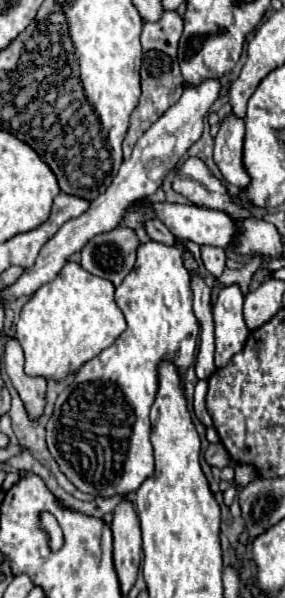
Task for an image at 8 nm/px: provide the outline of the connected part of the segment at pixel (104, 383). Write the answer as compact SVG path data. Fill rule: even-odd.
M177 240L173 246L159 242L147 242L139 246L135 268L115 290L117 306L121 308L127 322L125 332L109 348L79 368L75 380L59 394L53 418L49 418L45 426L45 440L53 460L57 462L59 470L75 484L75 488L85 494L101 498L129 496L137 492L139 486L155 472L153 448L149 442L149 410L159 388L157 366L163 360L171 360L177 368L181 368L181 376L185 376L187 368L195 360L195 342L199 336L199 322L193 314L193 292L189 288L189 272L183 264L183 250L183 240Z

